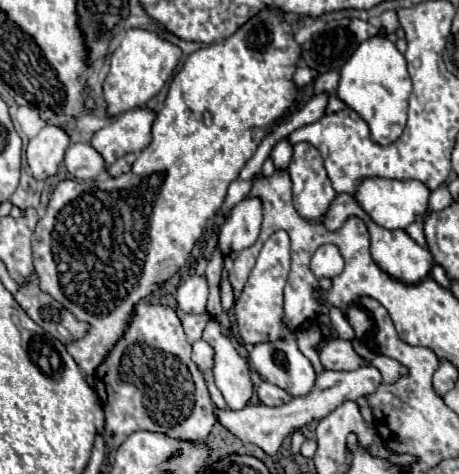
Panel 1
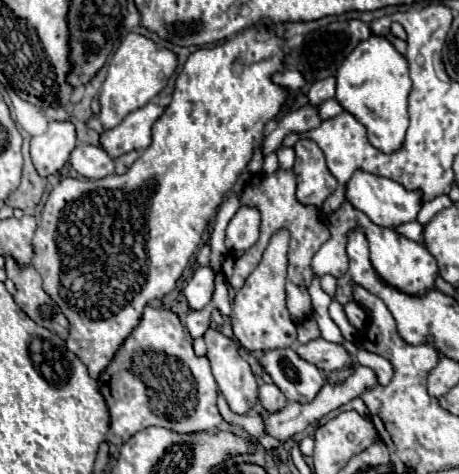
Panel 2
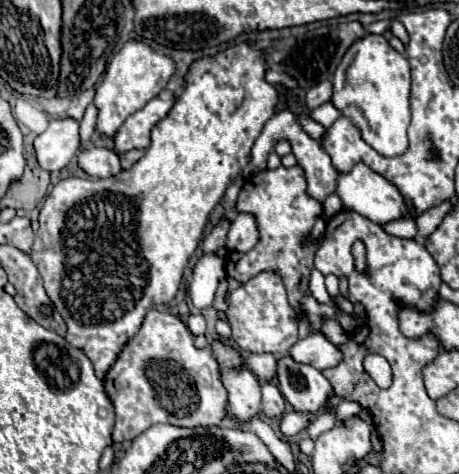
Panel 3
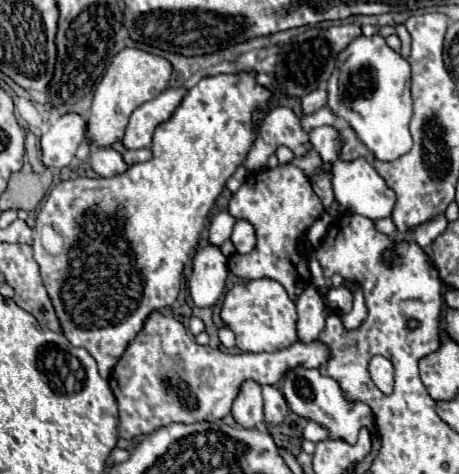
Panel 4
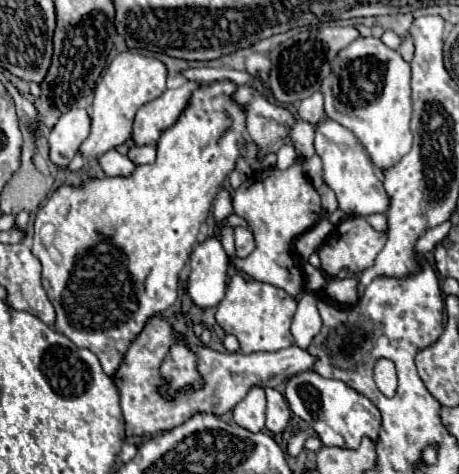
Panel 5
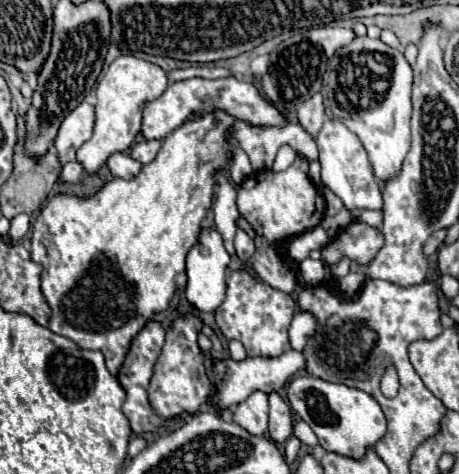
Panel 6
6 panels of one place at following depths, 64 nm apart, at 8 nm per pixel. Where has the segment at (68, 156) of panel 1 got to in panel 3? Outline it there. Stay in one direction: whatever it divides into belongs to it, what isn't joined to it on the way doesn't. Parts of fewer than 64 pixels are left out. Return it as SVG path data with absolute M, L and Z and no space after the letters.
M88 148L78 152L78 166L94 178L108 178L118 174L120 168L120 158L116 152L108 148Z

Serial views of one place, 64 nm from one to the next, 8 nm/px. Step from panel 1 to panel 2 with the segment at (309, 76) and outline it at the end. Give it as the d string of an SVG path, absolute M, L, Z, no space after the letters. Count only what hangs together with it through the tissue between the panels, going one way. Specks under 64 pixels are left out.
M284 69L284 71L277 72L272 76L273 82L280 82L280 86L284 86L290 91L299 90L306 83L304 76L296 70Z

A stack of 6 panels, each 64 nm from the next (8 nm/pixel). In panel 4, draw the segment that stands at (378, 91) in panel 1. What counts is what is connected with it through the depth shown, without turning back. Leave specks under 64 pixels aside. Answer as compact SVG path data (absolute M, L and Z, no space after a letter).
M360 36L350 42L350 46L338 56L336 70L328 82L328 106L340 116L344 122L348 122L358 138L368 146L368 150L384 162L396 160L402 154L406 154L412 148L412 136L408 132L408 124L412 118L411 97L411 67L408 60L404 60L398 52L394 52L382 36Z

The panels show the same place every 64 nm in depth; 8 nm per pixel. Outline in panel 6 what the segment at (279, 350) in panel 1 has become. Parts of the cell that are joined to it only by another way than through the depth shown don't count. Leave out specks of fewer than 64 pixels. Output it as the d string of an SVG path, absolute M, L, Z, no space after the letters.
M296 376L286 390L292 410L314 430L320 446L326 452L340 452L342 456L364 456L368 446L374 446L386 432L386 418L372 396L358 388L326 382L316 376Z

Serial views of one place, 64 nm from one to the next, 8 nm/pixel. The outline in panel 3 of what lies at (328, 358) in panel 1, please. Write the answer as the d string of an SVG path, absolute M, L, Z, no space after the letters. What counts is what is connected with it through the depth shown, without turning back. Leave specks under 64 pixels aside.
M320 332L312 334L304 340L298 340L290 352L288 352L294 360L300 360L304 364L310 364L318 370L324 368L334 368L342 362L342 352L338 346L330 344Z

